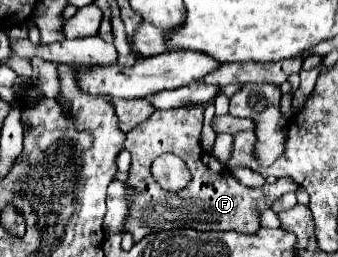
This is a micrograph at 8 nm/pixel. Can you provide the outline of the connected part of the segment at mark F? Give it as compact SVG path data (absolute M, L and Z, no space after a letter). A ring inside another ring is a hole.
M189 105L177 107L169 111L153 111L149 119L139 123L133 131L125 137L125 149L131 153L131 169L129 179L125 181L127 187L135 191L129 197L131 215L127 217L123 231L133 235L133 241L141 241L149 233L169 231L169 229L197 229L197 231L241 231L241 233L255 233L259 229L259 211L271 207L275 197L297 189L293 179L283 177L277 183L265 183L261 189L251 189L241 185L229 169L221 167L221 163L211 155L205 153L199 145L199 135L203 127L203 105ZM161 153L173 153L187 161L191 169L193 181L183 191L165 191L159 187L151 175L151 163Z

